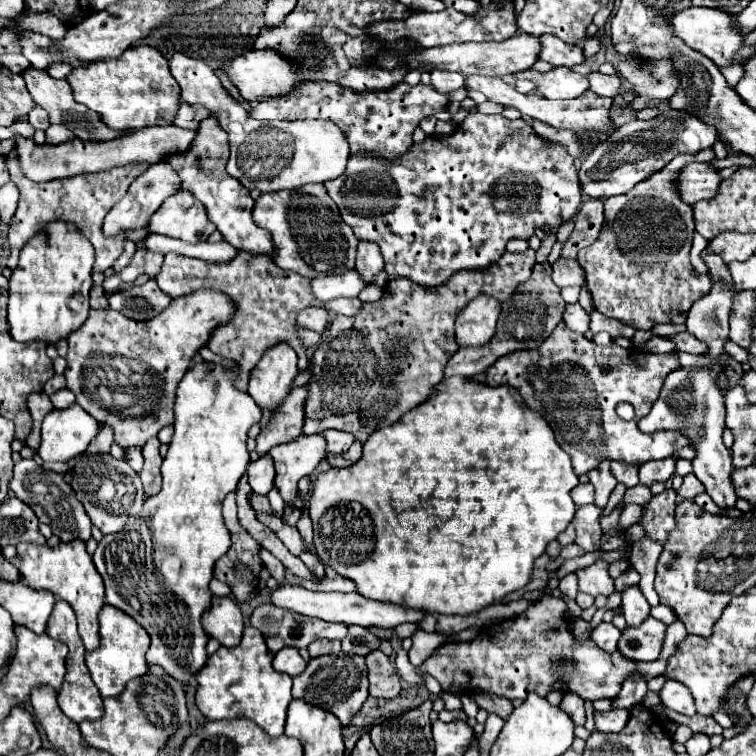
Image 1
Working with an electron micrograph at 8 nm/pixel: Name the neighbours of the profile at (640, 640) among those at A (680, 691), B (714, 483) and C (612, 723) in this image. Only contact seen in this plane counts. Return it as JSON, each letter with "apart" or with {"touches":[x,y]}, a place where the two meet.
{"A":"apart","B":"apart","C":"apart"}

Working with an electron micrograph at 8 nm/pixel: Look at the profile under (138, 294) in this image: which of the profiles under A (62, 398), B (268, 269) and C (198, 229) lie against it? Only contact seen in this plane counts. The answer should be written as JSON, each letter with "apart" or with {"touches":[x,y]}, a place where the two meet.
{"A":"apart","B":{"touches":[161,289]},"C":"apart"}

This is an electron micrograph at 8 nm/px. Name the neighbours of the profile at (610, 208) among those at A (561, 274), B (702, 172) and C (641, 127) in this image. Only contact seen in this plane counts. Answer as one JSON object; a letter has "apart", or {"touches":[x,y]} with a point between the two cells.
{"A":{"touches":[583,271]},"B":{"touches":[676,186]},"C":{"touches":[651,175]}}

